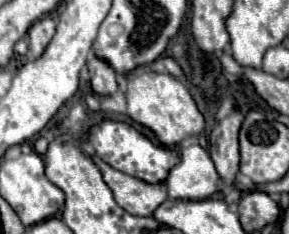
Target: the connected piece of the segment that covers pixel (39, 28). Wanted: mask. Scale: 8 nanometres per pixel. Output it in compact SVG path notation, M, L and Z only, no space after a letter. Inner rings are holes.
M43 16L29 28L29 54L39 58L55 34L55 22L51 16Z

